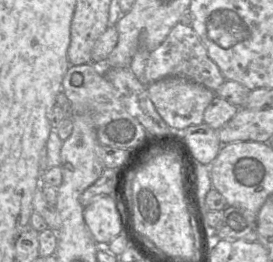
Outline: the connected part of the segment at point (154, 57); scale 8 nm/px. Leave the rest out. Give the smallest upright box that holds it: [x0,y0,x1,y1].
[140,23,226,92]

